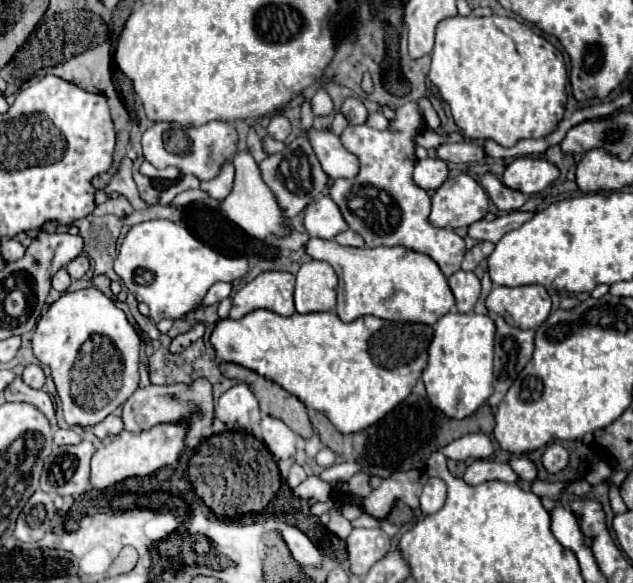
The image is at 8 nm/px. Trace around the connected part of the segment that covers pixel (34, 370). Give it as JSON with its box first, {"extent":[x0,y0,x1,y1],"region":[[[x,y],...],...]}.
{"extent":[22,364,44,388],"region":[[[28,364],[28,366],[24,368],[22,380],[24,380],[28,386],[32,386],[32,388],[42,388],[42,386],[44,386],[44,372],[42,372],[42,368],[36,366],[36,364]]]}

